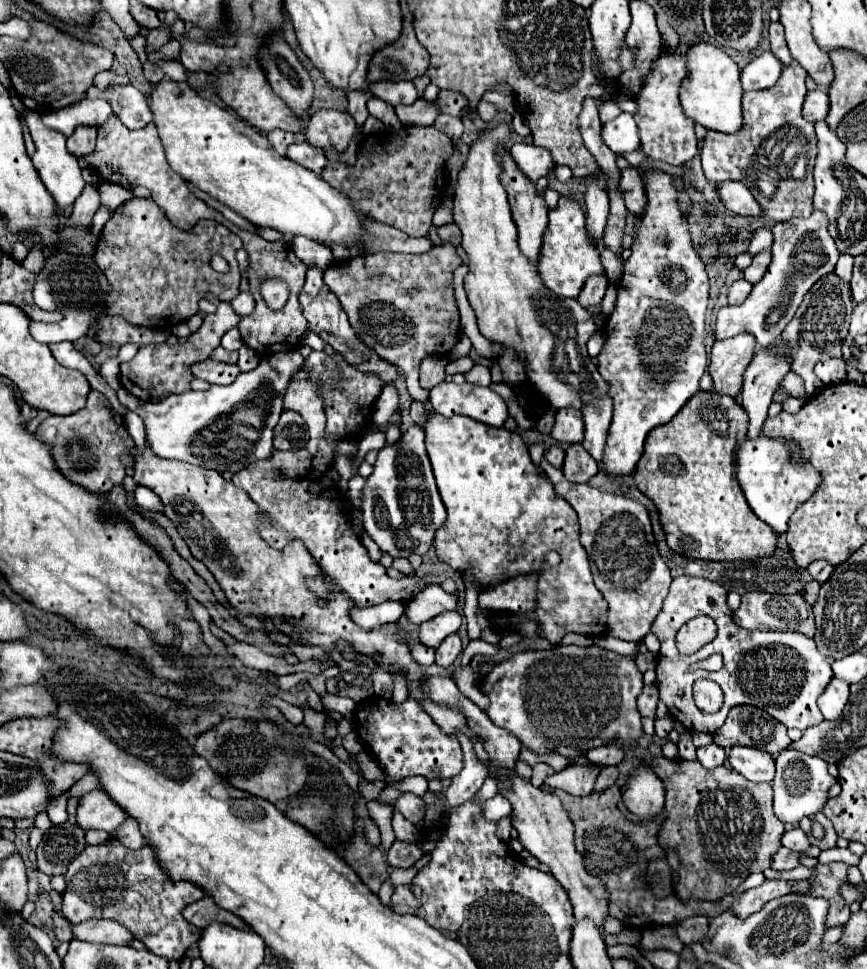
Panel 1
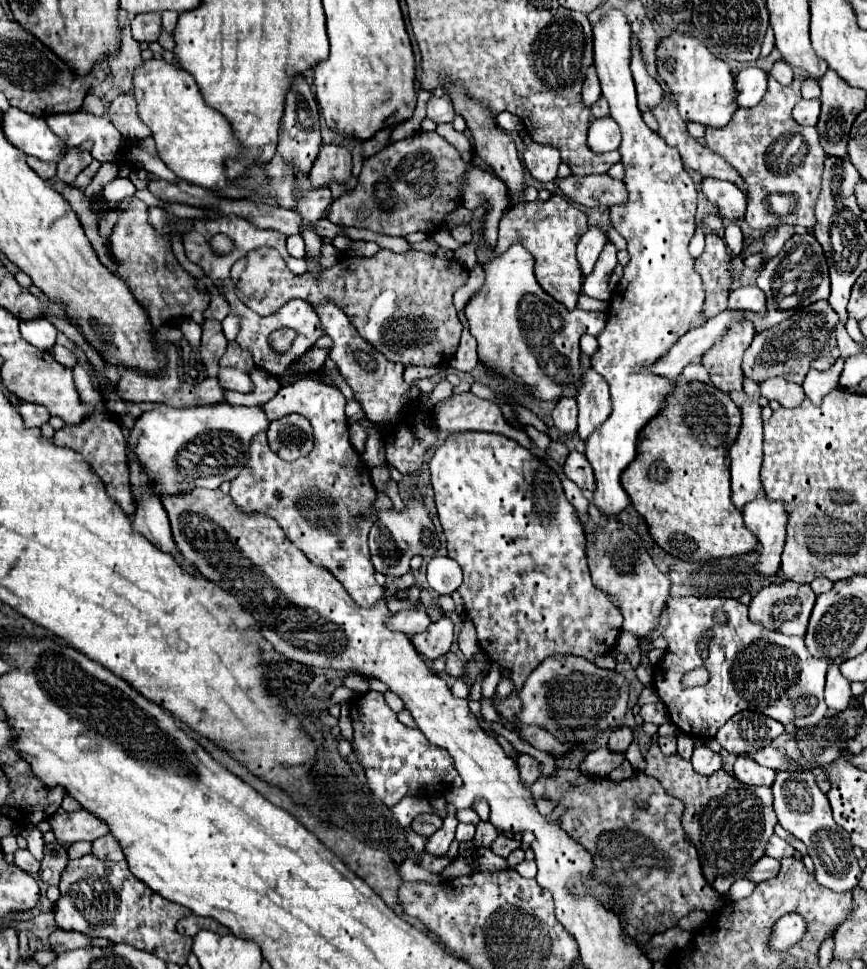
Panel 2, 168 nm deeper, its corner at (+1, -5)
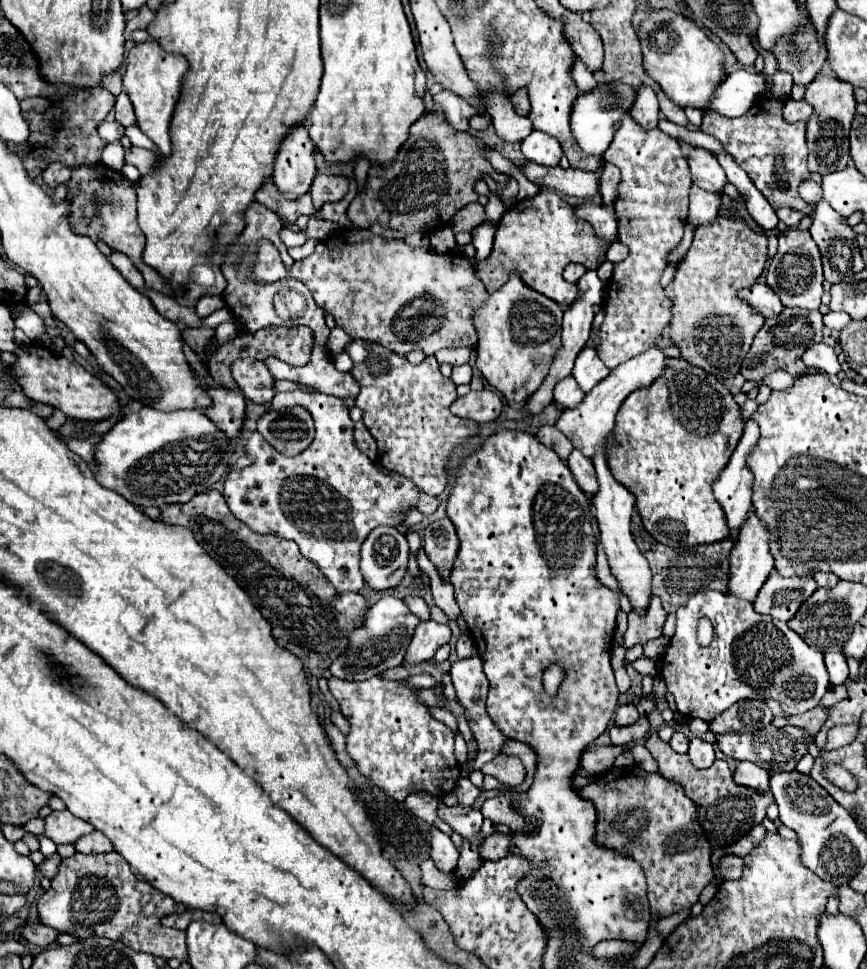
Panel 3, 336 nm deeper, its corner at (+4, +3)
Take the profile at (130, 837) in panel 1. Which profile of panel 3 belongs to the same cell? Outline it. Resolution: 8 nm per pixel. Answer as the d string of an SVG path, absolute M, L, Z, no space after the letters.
M92 831L90 835L84 835L82 839L78 839L78 843L74 843L78 853L110 853L112 851L112 843L106 835Z

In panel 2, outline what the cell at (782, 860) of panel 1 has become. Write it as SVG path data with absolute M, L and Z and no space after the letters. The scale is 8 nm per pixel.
M761 857L755 865L753 865L753 869L749 871L749 879L751 881L755 881L755 883L761 883L761 881L765 881L765 879L771 879L773 875L777 875L777 871L779 871L779 859L773 859L773 857Z

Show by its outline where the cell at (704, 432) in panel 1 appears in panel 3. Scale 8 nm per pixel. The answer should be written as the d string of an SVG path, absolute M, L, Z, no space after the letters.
M668 359L666 361L666 371L648 387L648 389L638 389L634 391L618 409L616 415L616 427L614 427L614 439L618 439L618 447L610 447L610 459L608 459L608 467L614 475L614 479L618 483L622 483L628 491L632 491L636 495L636 509L642 517L642 523L646 527L646 531L662 545L670 545L670 547L682 547L682 545L704 545L704 543L714 543L714 541L722 541L726 537L730 537L730 529L726 525L726 517L724 511L720 507L720 503L714 499L712 493L712 483L716 481L718 473L726 467L738 439L742 437L742 415L740 415L740 407L734 401L732 393L724 387L722 381L718 381L714 375L702 371L700 367L694 367L692 363L688 363L686 359Z

